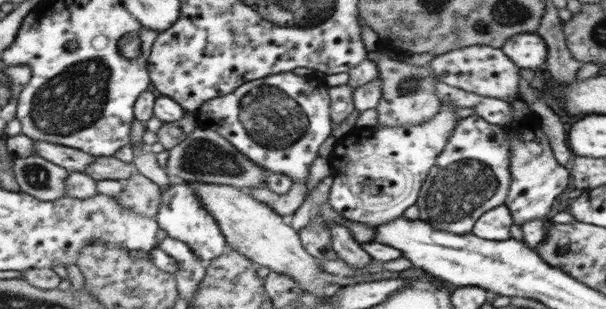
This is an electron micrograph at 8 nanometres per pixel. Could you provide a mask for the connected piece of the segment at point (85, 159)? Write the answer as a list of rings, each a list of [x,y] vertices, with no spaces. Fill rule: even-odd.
[[[33,140],[35,151],[41,157],[45,157],[49,162],[62,166],[70,172],[83,173],[83,170],[93,164],[95,157],[83,151],[72,149],[66,146],[43,142],[43,140]]]

